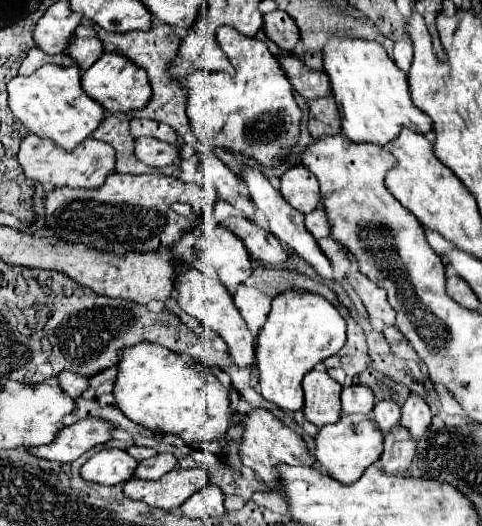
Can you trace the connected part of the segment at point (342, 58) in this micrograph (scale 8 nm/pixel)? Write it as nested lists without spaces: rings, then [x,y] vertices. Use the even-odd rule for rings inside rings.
[[[339,30],[329,36],[321,56],[341,112],[343,136],[353,142],[373,142],[385,146],[399,134],[401,126],[421,134],[431,130],[431,118],[411,102],[407,74],[395,66],[381,44],[351,36],[349,30]]]

